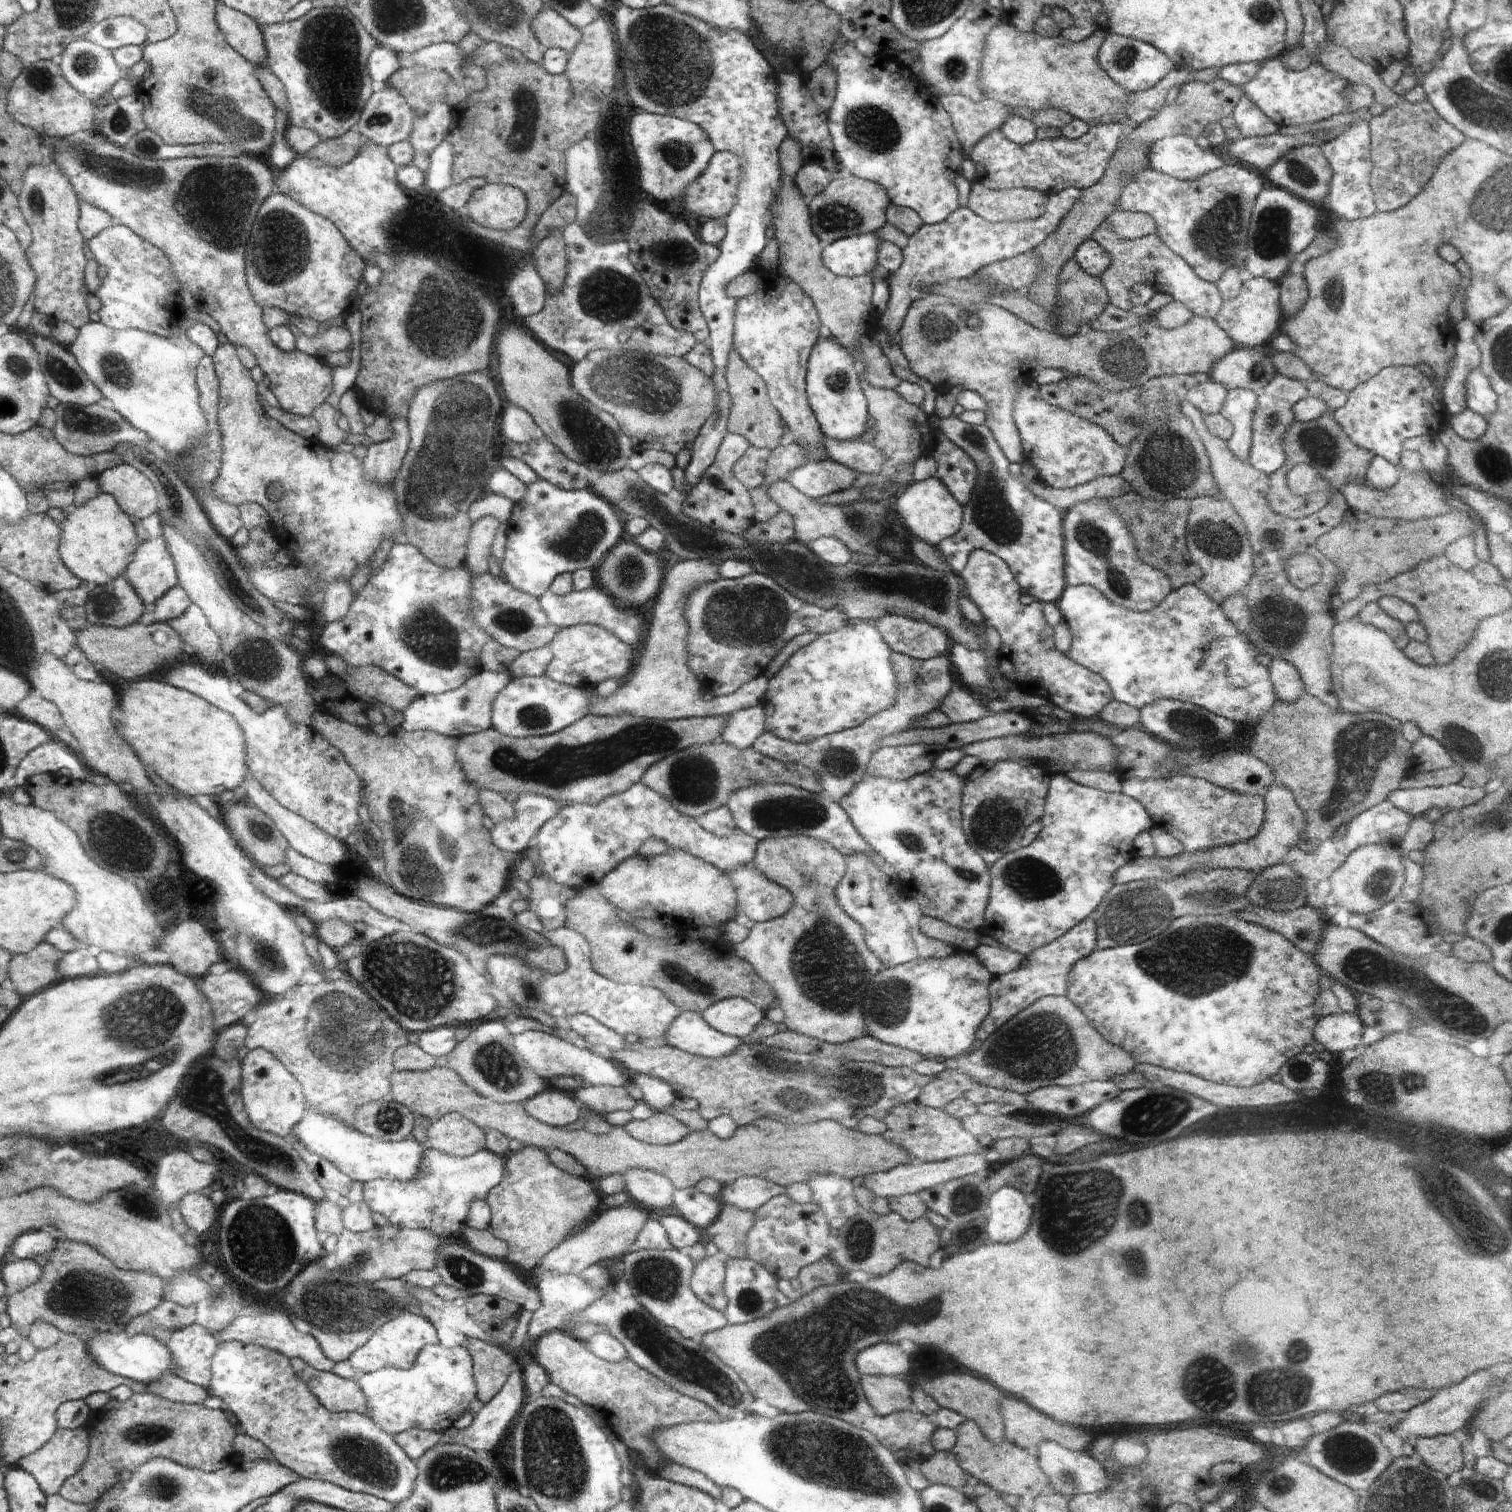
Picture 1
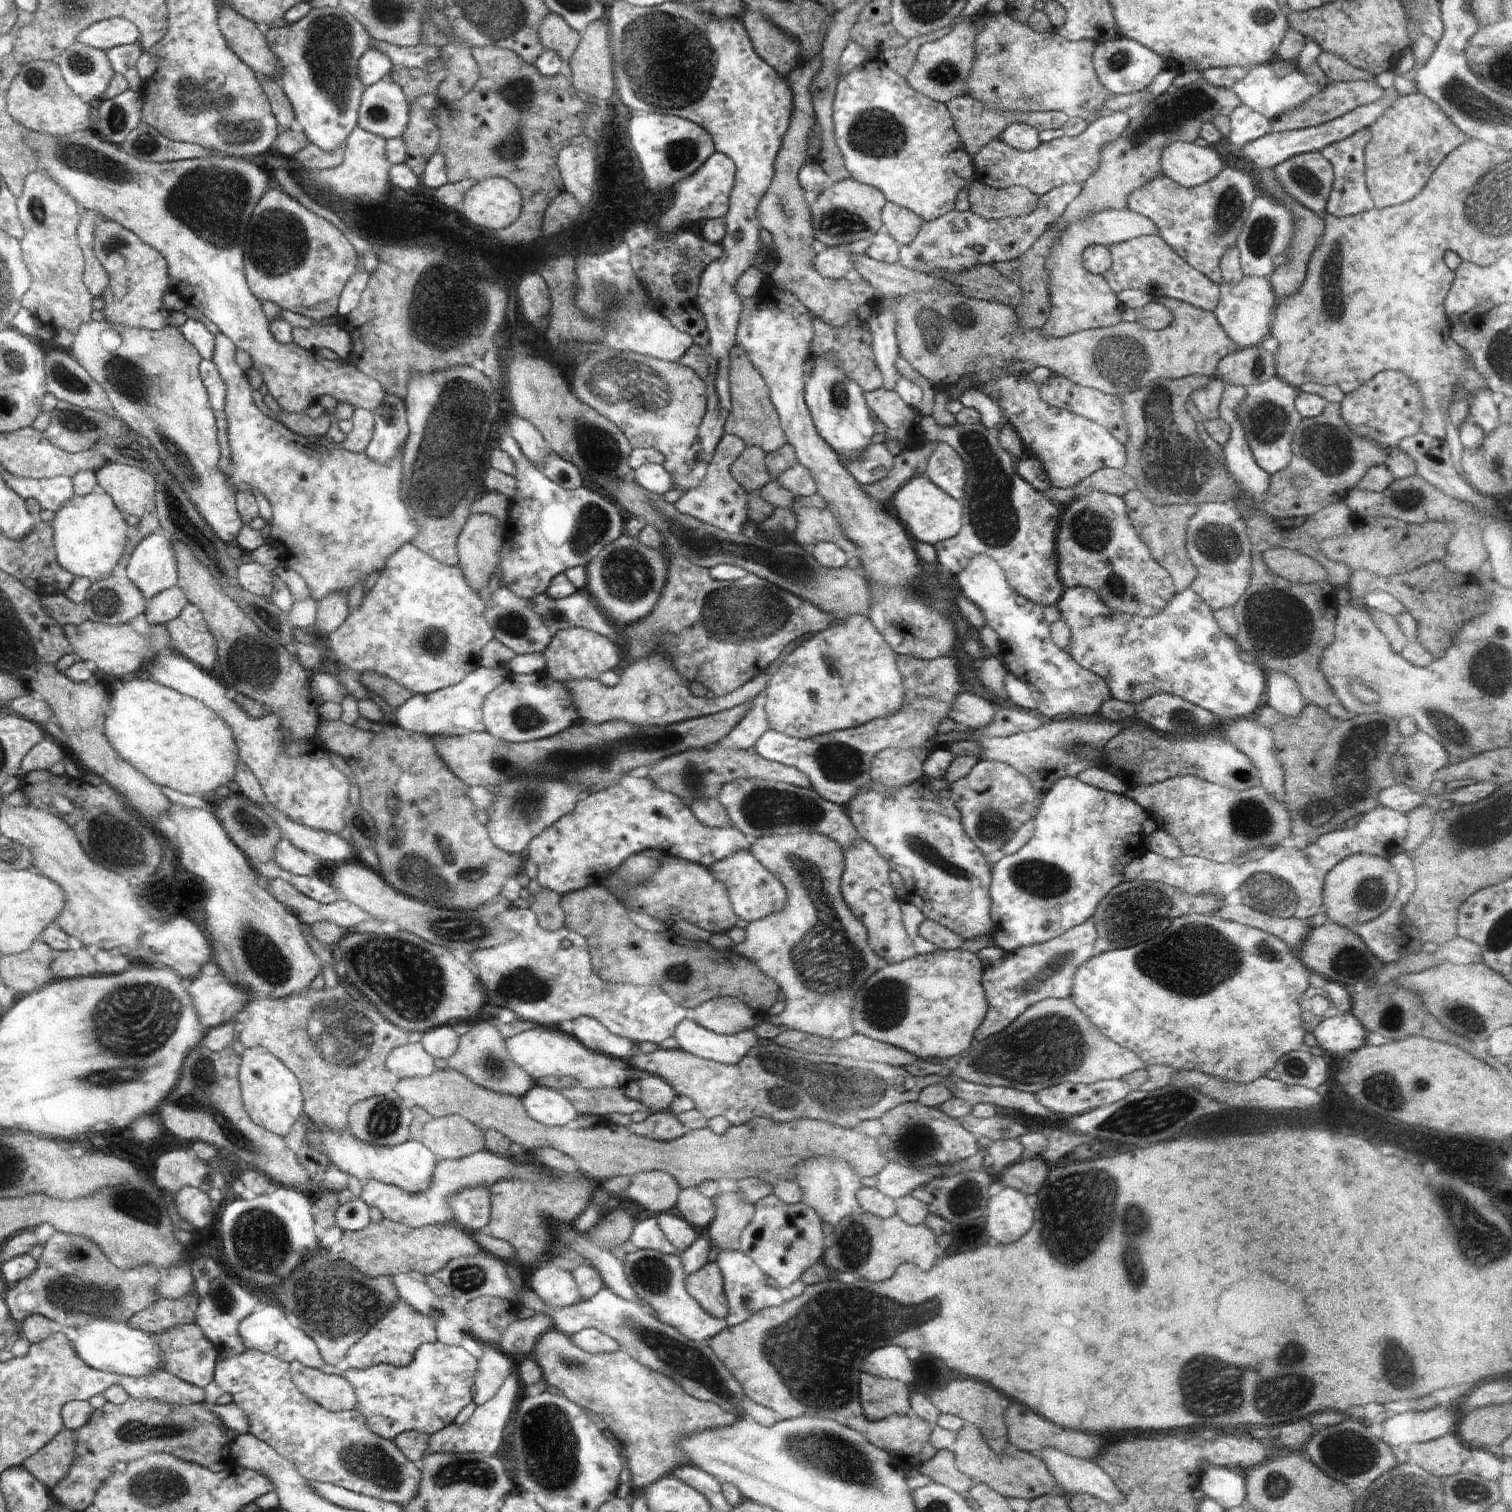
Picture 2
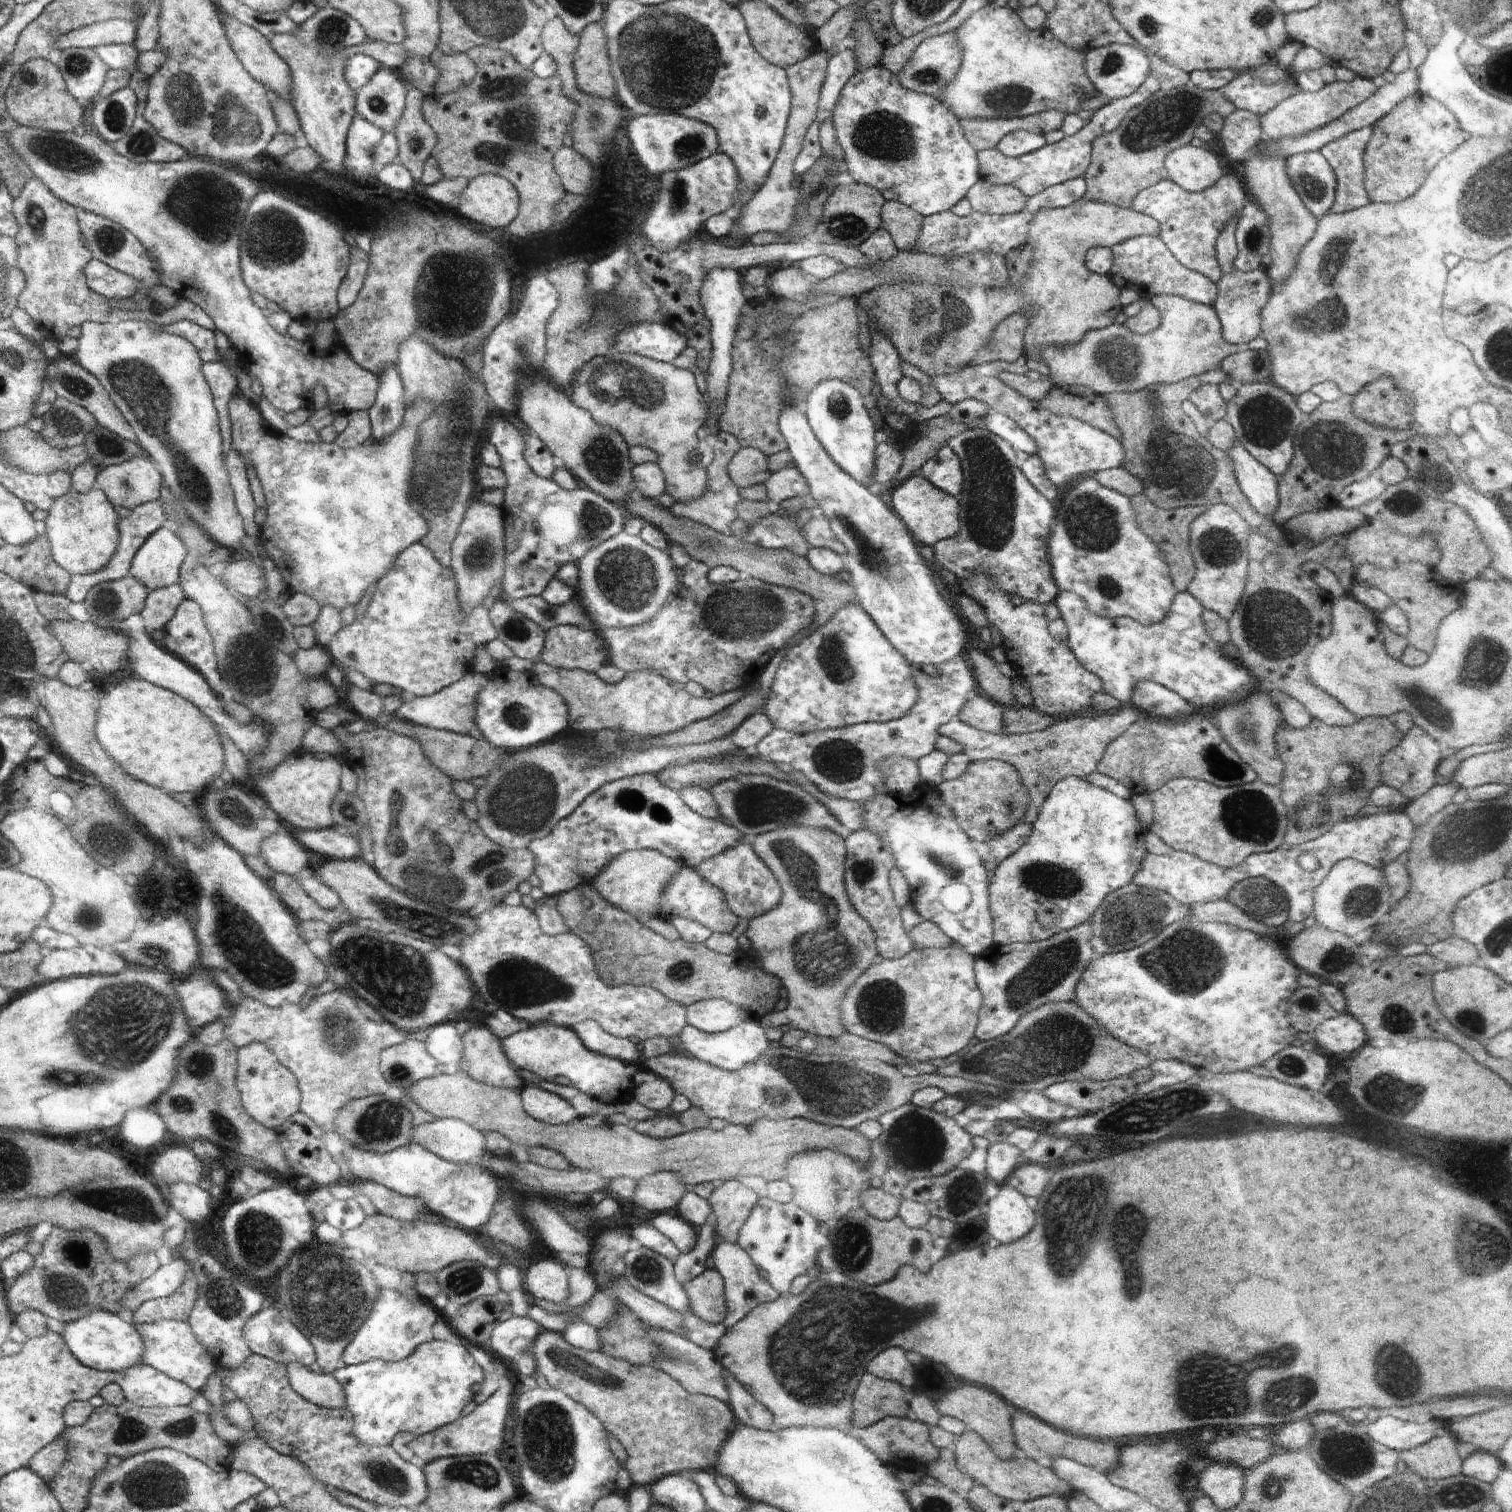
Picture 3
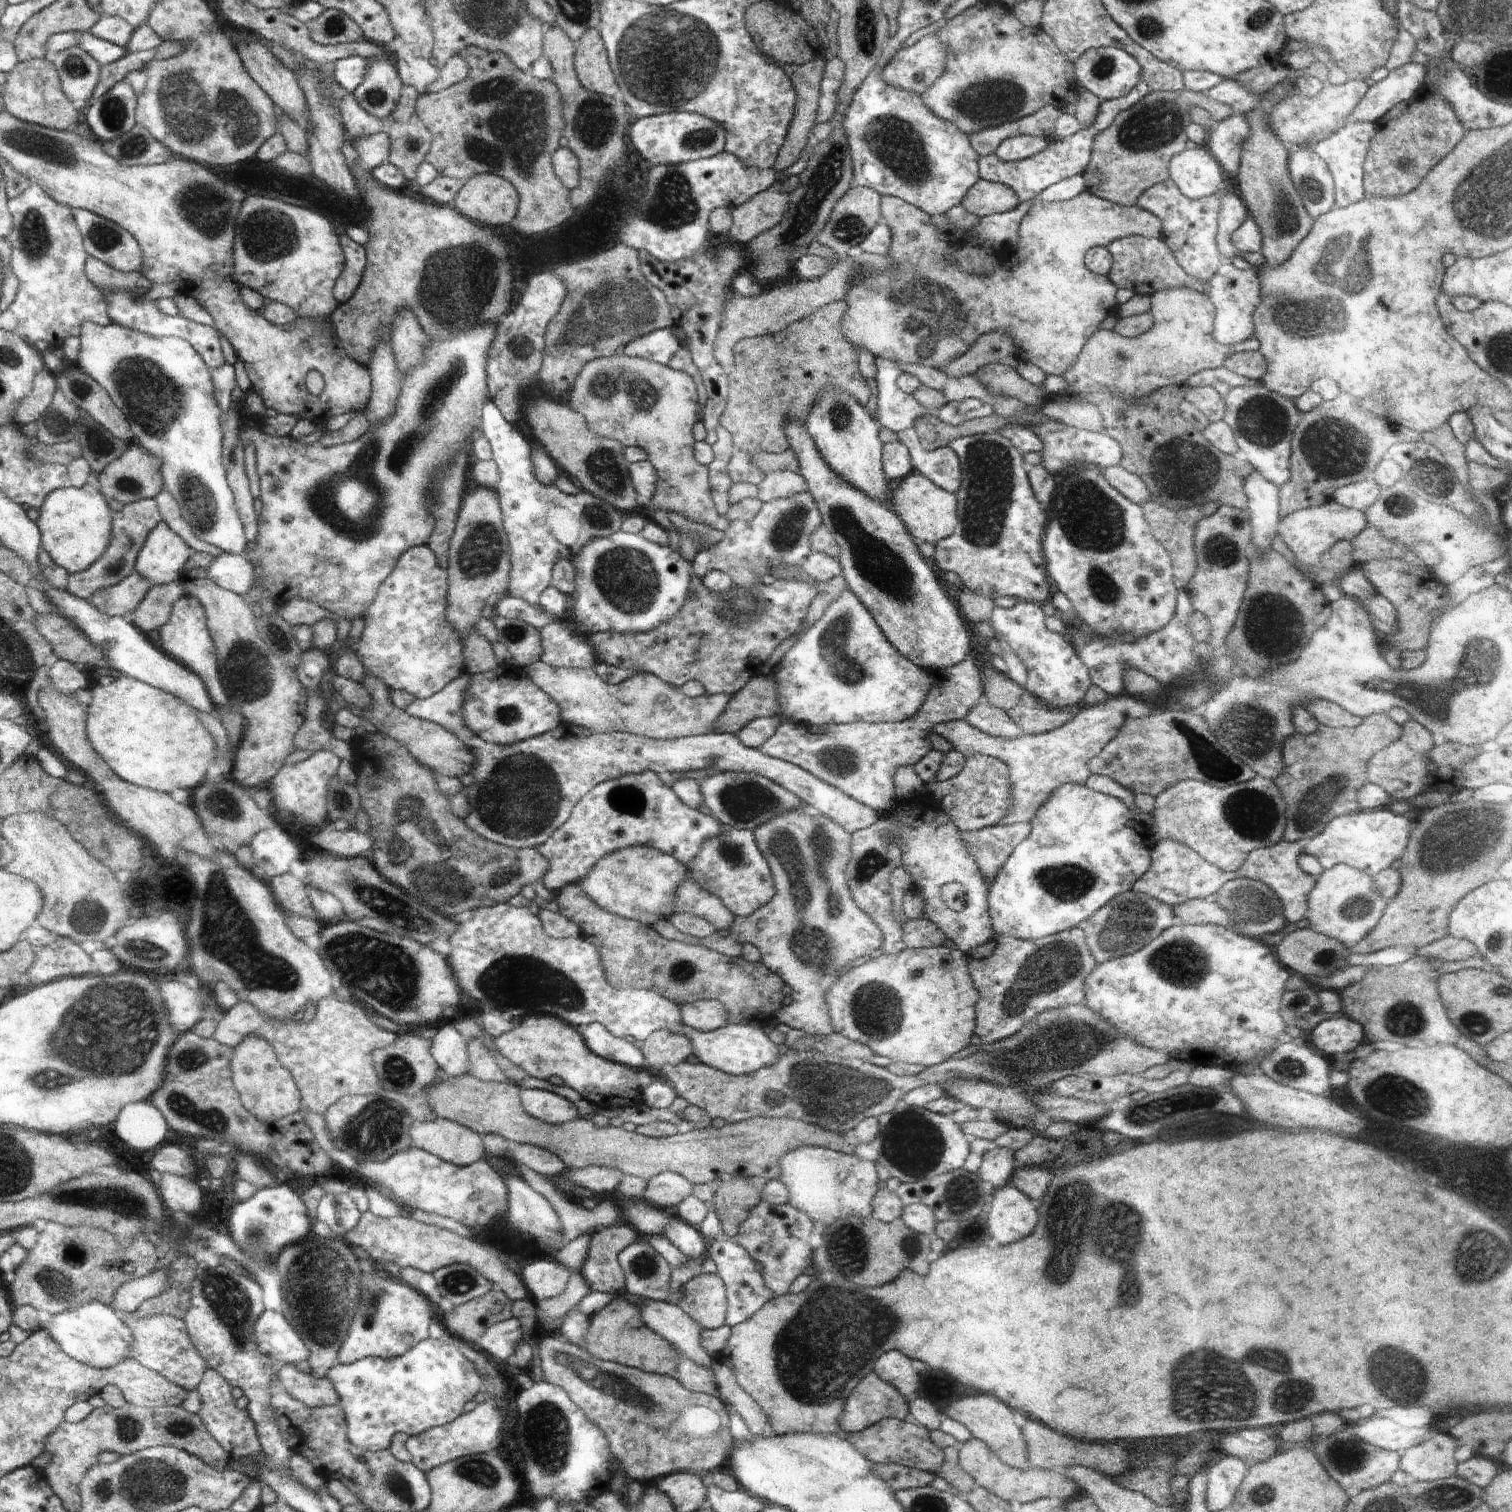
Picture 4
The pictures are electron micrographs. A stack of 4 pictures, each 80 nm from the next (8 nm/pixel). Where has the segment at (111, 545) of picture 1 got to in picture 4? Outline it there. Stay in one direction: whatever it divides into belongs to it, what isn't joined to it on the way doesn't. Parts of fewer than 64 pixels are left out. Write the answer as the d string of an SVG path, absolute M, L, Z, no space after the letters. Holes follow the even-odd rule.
M88 482L80 488L62 487L49 492L39 508L37 525L41 532L41 546L58 566L69 573L86 570L108 548L113 516L102 495L96 490L94 482Z

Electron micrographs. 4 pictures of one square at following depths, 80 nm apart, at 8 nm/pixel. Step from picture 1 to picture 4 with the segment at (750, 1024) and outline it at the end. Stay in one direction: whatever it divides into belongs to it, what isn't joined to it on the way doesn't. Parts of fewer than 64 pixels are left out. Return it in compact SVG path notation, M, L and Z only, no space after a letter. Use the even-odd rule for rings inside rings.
M704 999L696 1004L688 1002L682 1006L682 1022L688 1028L713 1031L729 1024L729 1012L719 1000Z

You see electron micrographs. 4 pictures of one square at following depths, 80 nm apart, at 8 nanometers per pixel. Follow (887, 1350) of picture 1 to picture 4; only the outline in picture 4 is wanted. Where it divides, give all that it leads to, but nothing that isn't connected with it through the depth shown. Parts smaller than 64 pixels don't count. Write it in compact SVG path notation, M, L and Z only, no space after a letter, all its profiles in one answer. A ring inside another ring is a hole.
M890 1350L890 1352L882 1354L882 1356L876 1360L876 1364L874 1364L874 1372L876 1372L883 1381L892 1383L905 1396L905 1398L912 1393L920 1394L920 1392L914 1390L914 1386L916 1386L916 1374L914 1374L914 1368L912 1368L910 1360L908 1360L902 1352Z

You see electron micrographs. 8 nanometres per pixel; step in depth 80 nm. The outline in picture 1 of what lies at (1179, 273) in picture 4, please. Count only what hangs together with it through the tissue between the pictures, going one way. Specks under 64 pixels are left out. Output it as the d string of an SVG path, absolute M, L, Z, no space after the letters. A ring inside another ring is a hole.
M1103 220L1103 224L1094 234L1094 239L1106 248L1112 258L1110 268L1099 277L1106 289L1109 302L1116 307L1130 311L1134 306L1129 299L1130 289L1136 283L1144 283L1154 292L1171 294L1172 298L1184 303L1194 315L1214 319L1218 314L1222 298L1217 286L1202 280L1183 258L1166 246L1157 234L1133 240L1118 239L1110 230L1104 228Z

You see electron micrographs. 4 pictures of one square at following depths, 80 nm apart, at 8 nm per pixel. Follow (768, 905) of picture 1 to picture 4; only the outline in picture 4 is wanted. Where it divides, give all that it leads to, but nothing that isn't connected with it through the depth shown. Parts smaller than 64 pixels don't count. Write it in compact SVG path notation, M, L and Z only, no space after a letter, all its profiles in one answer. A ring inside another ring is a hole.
M729 827L725 833L710 839L702 847L701 853L686 865L688 877L700 886L709 888L720 897L726 908L737 917L747 917L762 905L769 903L775 895L775 884L768 863L758 848L752 831Z

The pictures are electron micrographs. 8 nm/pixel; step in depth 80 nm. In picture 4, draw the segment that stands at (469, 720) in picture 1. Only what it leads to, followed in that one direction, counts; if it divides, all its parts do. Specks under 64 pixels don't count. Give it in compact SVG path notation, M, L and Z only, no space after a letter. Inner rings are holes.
M464 672L431 697L415 698L406 707L406 712L409 712L411 717L436 723L445 730L454 733L460 740L465 741L477 756L477 764L470 772L474 776L475 782L467 787L464 792L469 797L471 808L470 814L464 820L480 836L498 844L527 849L545 843L554 834L554 831L558 830L568 820L574 805L578 804L580 799L587 792L590 792L594 786L604 783L608 779L646 771L655 772L664 778L666 774L685 773L686 771L700 769L709 770L711 774L734 771L735 773L745 772L762 775L787 788L787 791L793 792L799 799L804 800L813 811L832 819L849 833L870 826L881 816L879 812L869 809L865 804L854 800L851 796L836 787L830 786L827 782L821 781L807 770L792 763L769 757L760 749L745 747L736 735L730 733L704 733L703 735L686 735L677 739L662 740L620 731L595 733L587 728L566 724L563 720L553 731L545 732L544 735L539 737L532 737L511 745L495 745L486 742L475 732L472 732L463 717L464 697L470 683L471 675Z

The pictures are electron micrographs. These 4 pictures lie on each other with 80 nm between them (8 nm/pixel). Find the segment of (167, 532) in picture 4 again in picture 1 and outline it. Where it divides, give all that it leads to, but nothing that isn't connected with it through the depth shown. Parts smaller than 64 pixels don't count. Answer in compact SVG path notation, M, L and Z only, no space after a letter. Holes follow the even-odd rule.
M162 535L144 538L134 556L130 556L124 577L141 597L147 613L151 612L158 599L180 584L176 561Z

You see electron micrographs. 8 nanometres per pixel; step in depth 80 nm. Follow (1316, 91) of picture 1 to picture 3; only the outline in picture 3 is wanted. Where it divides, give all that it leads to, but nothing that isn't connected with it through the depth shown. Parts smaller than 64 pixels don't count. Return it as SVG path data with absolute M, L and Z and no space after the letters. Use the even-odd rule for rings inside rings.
M1242 72L1219 91L1226 95L1237 109L1250 111L1261 117L1302 91L1294 78L1295 76L1288 75L1280 81L1268 84L1250 72Z

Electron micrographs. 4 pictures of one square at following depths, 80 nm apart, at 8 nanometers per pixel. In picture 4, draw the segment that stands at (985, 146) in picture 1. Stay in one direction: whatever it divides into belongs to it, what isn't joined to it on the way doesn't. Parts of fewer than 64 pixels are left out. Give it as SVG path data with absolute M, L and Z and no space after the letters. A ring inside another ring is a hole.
M1138 83L1123 97L1107 101L1102 100L1098 114L1090 126L1087 126L1085 129L1081 128L1072 136L1056 141L1052 146L1047 146L1042 152L1024 160L1018 162L1003 162L994 153L979 157L979 178L1009 186L1016 193L1019 202L1032 200L1039 192L1048 188L1048 186L1060 182L1065 178L1081 175L1088 166L1091 146L1096 134L1108 128L1120 112L1136 104L1149 92L1152 92L1152 90L1146 83Z

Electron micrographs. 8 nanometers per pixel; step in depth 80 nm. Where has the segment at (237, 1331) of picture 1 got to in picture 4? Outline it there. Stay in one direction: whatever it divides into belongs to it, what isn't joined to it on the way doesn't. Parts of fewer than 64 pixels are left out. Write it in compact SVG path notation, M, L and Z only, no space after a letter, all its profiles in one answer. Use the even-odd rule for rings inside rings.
M265 1310L254 1326L253 1335L260 1352L273 1356L279 1366L284 1363L297 1365L309 1357L307 1344L282 1313Z

